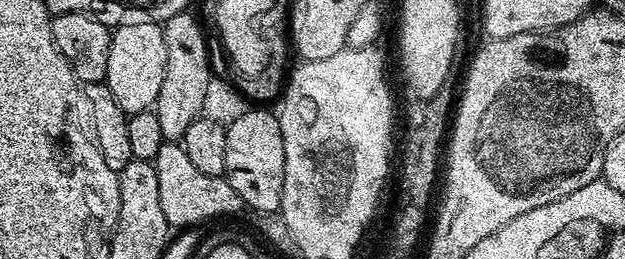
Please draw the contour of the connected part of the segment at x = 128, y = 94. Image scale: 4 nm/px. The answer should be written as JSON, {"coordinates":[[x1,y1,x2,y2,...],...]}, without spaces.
{"coordinates":[[154,23,115,26,104,81,118,107,122,107,122,111,129,115,152,109,158,99,158,91,162,91,162,75,166,75,166,39,163,28]]}

